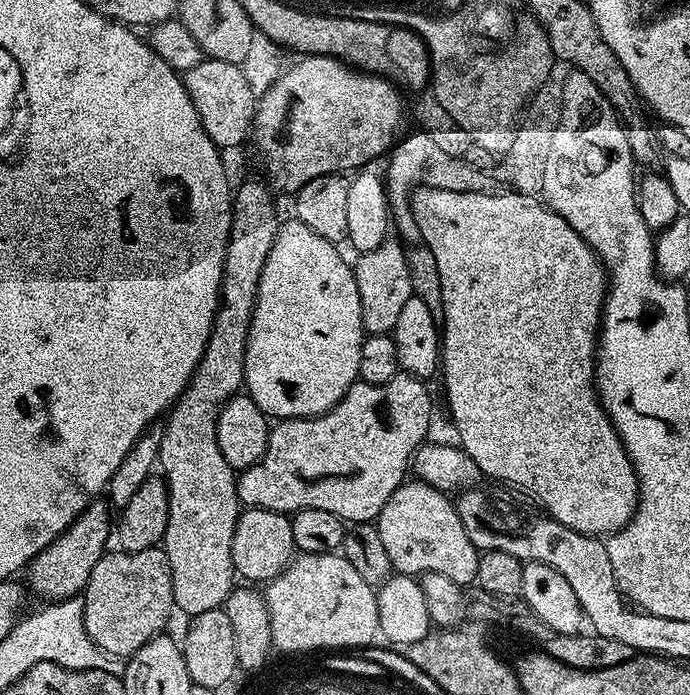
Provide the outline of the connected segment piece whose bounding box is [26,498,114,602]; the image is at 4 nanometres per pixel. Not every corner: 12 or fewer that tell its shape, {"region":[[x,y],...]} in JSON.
{"region":[[103,499],[28,563],[40,602],[79,596],[114,532]]}

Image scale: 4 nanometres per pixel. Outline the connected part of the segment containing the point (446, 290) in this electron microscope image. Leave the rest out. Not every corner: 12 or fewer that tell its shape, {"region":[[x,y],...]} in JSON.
{"region":[[420,192],[455,439],[597,538],[636,471],[608,273],[543,199]]}

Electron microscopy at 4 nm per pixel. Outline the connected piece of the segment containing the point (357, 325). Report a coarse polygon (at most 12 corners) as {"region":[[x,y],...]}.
{"region":[[281,223],[244,343],[269,418],[323,416],[360,374],[355,271]]}

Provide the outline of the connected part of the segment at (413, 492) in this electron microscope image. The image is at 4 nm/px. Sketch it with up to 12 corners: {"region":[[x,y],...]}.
{"region":[[415,478],[374,527],[399,575],[475,581],[455,503]]}

